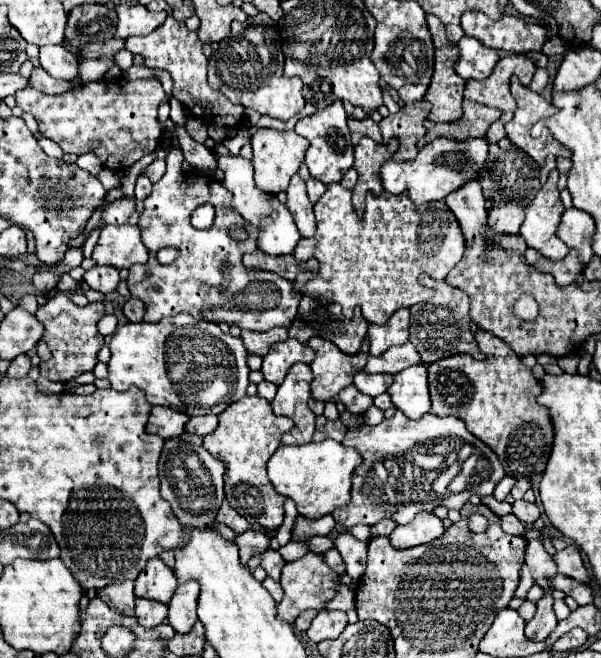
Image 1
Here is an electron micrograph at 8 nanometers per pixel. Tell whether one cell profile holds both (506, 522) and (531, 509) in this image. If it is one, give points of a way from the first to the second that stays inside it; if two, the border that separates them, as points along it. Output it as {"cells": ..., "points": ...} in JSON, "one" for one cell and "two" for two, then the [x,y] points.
{"cells":"two","points":[[513,513],[513,515],[515,515],[515,517],[517,517],[517,519],[519,519],[521,523],[526,524],[528,528]]}

